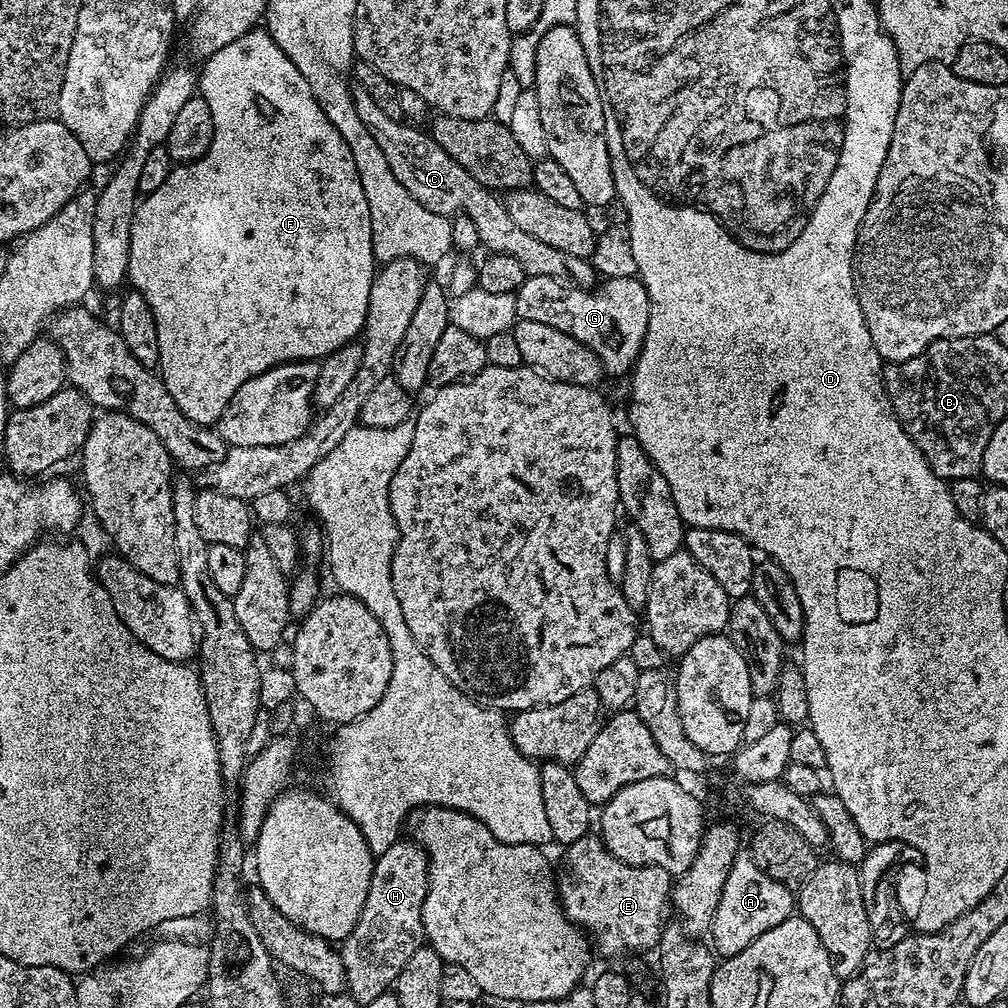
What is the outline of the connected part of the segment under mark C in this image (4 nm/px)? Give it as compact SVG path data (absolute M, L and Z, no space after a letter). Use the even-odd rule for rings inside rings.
M359 86L353 87L351 94L354 110L358 110L358 118L362 118L362 126L366 126L366 130L370 130L370 138L378 142L378 150L382 150L394 178L402 182L402 186L419 204L437 212L439 216L468 216L476 227L479 243L485 244L489 253L505 252L517 259L525 277L559 276L561 280L578 284L581 288L590 288L597 283L598 273L591 259L554 250L554 246L546 246L546 242L534 238L534 234L526 234L526 230L522 230L522 226L510 218L507 207L499 200L501 197L480 185L438 146L438 142L423 127L403 119L390 118L390 114L386 114L380 104L374 102L374 98L370 98L370 94Z

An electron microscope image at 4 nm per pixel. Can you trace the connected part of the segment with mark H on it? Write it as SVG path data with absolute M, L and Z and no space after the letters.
M401 838L375 857L370 890L354 930L339 945L347 995L366 1006L395 985L402 966L422 940L420 908L428 889L428 856L419 844Z

